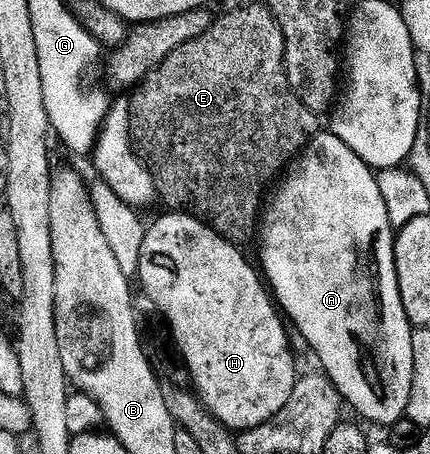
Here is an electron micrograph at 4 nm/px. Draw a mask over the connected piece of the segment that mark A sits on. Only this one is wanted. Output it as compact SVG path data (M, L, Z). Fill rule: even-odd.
M324 132L313 135L308 142L306 139L297 157L282 171L279 187L268 196L267 207L259 218L258 265L278 309L287 318L291 317L290 325L295 325L300 336L311 345L314 357L347 406L352 411L359 410L363 418L379 420L390 394L394 368L392 342L384 329L373 262L365 262L373 260L372 254L365 252L369 242L375 242L385 214L383 195L371 170L336 134ZM339 232L347 232L345 238L341 238L343 246Z

